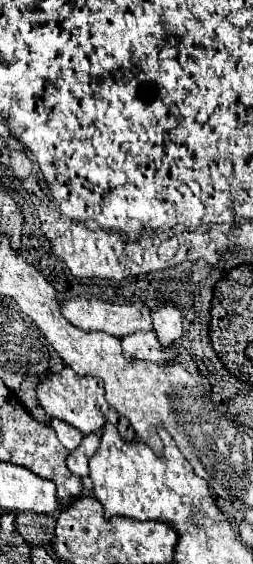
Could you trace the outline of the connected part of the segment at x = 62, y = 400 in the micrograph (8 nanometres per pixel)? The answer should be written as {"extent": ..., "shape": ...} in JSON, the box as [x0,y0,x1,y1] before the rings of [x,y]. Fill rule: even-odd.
{"extent":[37,367,135,441],"shape":[[[65,367],[61,373],[49,373],[47,379],[37,385],[37,397],[39,397],[41,407],[51,417],[57,417],[77,427],[83,435],[101,433],[105,423],[111,423],[117,427],[119,435],[125,441],[135,441],[133,427],[129,427],[129,421],[125,417],[121,417],[117,411],[113,411],[113,407],[109,407],[109,403],[105,401],[105,387],[95,377],[79,377],[77,373],[71,371],[71,367]]]}

